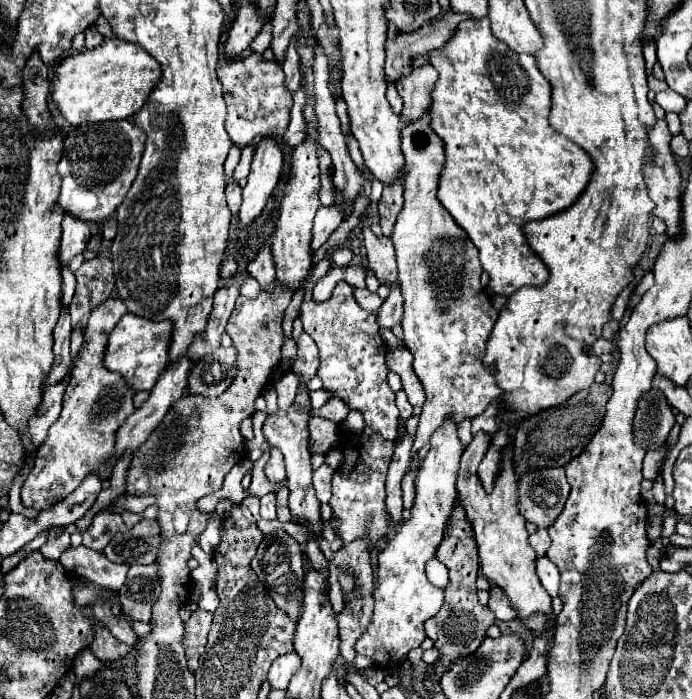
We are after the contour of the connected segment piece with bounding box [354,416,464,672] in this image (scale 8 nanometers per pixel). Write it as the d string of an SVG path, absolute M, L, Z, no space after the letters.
M446 416L442 426L432 434L430 444L432 448L416 476L416 500L412 516L408 522L398 524L394 538L390 538L386 548L378 554L374 574L374 614L366 632L354 646L358 654L364 654L374 662L374 666L388 672L396 672L400 666L398 662L406 660L408 650L422 644L426 638L424 622L432 618L444 602L444 592L428 582L424 568L426 562L434 558L434 550L442 540L446 516L450 516L450 508L454 508L458 498L456 478L464 446L458 438L458 426L454 420L450 420L450 416Z

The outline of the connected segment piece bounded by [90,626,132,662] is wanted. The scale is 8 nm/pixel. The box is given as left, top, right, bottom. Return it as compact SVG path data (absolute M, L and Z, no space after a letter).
M96 626L96 640L94 640L94 644L90 646L90 650L92 650L92 654L94 654L98 660L102 660L102 662L114 662L114 660L126 658L126 656L132 652L130 646L118 642L118 640L116 640L106 628L102 628L102 626Z

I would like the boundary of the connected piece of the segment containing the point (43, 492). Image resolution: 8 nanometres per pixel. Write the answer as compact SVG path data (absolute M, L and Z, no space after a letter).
M108 298L102 306L94 308L84 332L84 346L80 358L76 360L72 380L64 392L60 418L50 428L46 444L42 444L36 454L34 468L24 480L22 504L26 508L34 508L38 512L52 508L56 502L64 500L74 488L78 488L82 480L90 474L98 474L102 482L110 478L112 468L104 464L110 460L110 456L114 456L116 432L124 424L124 420L136 410L136 392L118 372L110 372L104 368L108 336L126 312L126 304L120 298Z

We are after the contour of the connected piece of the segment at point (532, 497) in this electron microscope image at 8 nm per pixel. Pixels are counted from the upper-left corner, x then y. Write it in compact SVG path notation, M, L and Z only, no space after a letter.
M536 468L518 478L518 510L538 528L554 524L570 494L566 468Z

